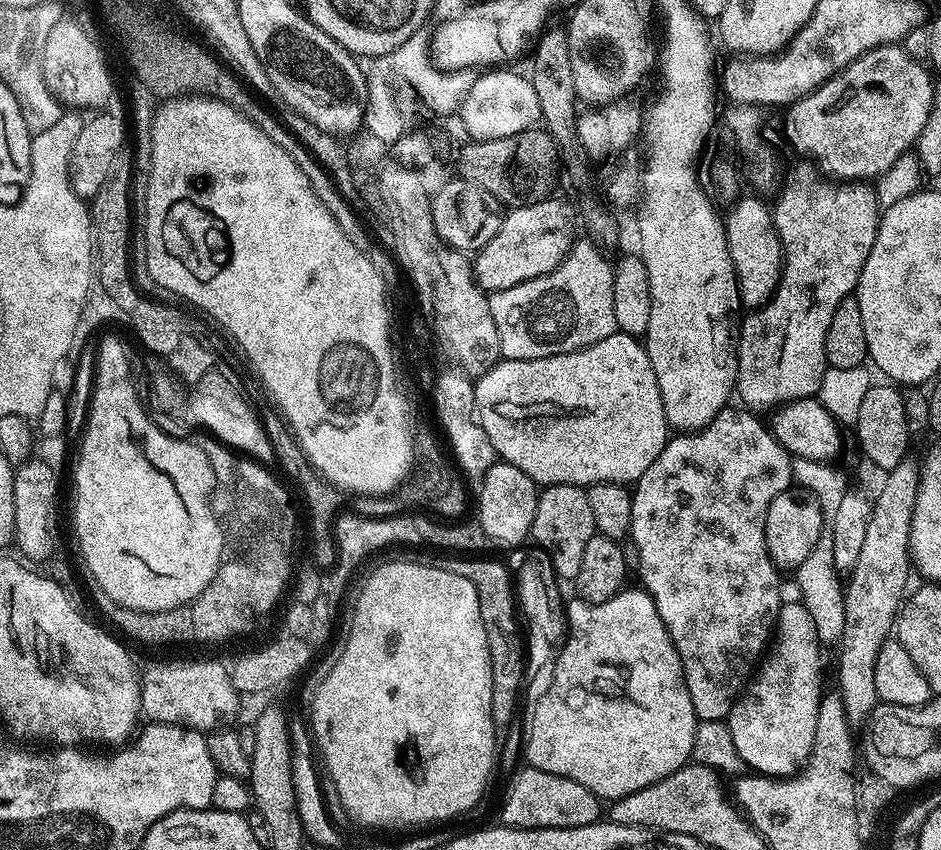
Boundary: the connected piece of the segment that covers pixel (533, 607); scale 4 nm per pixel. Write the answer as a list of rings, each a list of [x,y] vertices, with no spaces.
[[[535,550],[520,564],[520,573],[514,576],[514,587],[518,593],[518,608],[526,621],[526,660],[536,668],[547,669],[559,653],[568,631],[566,600],[560,597],[561,585],[547,552]]]

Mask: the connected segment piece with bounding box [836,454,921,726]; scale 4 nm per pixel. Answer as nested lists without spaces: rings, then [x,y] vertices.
[[[909,454],[898,462],[898,466],[887,469],[884,481],[880,484],[880,493],[876,500],[871,501],[870,522],[866,522],[866,538],[862,550],[858,554],[858,562],[850,570],[849,578],[844,588],[844,629],[838,641],[840,661],[836,664],[836,680],[840,683],[838,695],[846,712],[849,725],[863,725],[878,703],[876,687],[874,686],[874,662],[878,658],[878,650],[890,638],[896,623],[896,613],[900,611],[905,599],[904,587],[908,584],[908,568],[910,572],[910,553],[908,550],[908,535],[914,518],[914,502],[918,498],[921,465],[915,460],[915,455]]]

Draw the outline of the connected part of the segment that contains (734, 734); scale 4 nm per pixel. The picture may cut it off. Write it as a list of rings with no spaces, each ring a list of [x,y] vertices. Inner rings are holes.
[[[799,602],[781,603],[770,647],[726,717],[736,755],[752,767],[753,773],[783,778],[796,775],[808,763],[816,741],[814,730],[822,695],[820,651],[822,645],[810,610]]]

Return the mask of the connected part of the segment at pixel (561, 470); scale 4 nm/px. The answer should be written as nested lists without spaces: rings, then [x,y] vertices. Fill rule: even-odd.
[[[622,331],[576,352],[533,360],[505,360],[475,381],[478,414],[497,457],[518,466],[538,486],[550,484],[631,485],[662,454],[670,439],[668,419],[650,366],[647,347]]]

